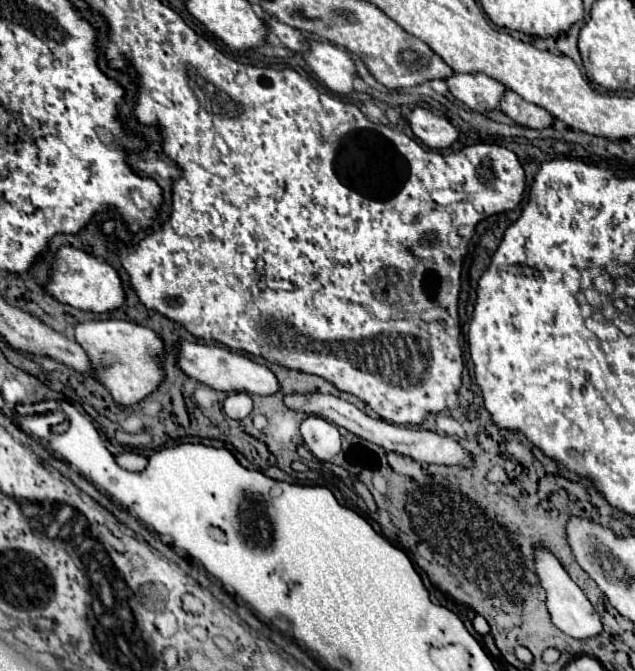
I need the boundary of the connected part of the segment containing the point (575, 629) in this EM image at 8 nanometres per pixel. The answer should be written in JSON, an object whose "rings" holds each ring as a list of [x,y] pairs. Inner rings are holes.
{"rings":[[[538,543],[534,547],[532,557],[534,557],[534,569],[536,569],[536,575],[540,579],[540,585],[546,591],[546,607],[548,607],[552,623],[562,633],[566,633],[566,635],[570,635],[574,639],[596,637],[602,631],[600,617],[594,611],[594,607],[588,601],[588,597],[582,593],[582,589],[572,581],[572,577],[566,573],[566,569],[562,567],[562,563],[556,559],[556,555],[548,547],[544,547],[542,543]]]}

